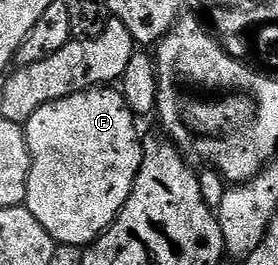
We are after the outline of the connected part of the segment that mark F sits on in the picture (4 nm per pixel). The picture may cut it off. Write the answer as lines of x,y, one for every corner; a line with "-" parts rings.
115,88
82,90
68,98
45,104
25,124
31,171
27,181
27,210
37,216
41,228
60,246
86,248
100,238
123,210
133,192
143,159
141,134
135,131
135,115

